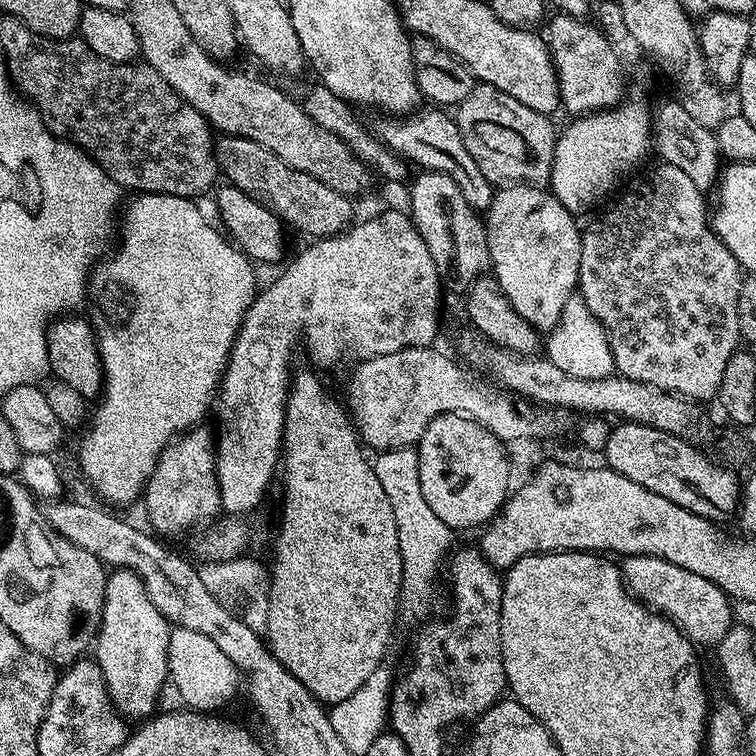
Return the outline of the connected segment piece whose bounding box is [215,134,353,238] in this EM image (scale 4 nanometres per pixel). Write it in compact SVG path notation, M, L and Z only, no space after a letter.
M227 134L221 135L215 146L216 163L223 179L225 176L231 187L242 190L254 198L254 202L269 208L289 229L297 228L308 238L323 238L337 236L353 223L353 201L349 197L326 186L326 182L318 182L318 178L310 174L302 174L302 170L294 170L294 166L286 166L286 162L282 162L278 154L270 154L266 146Z

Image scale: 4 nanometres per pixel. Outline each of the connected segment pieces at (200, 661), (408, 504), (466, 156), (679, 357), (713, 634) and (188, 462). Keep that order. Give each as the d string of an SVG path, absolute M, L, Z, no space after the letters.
M172 628L170 634L170 646L168 647L168 674L170 677L171 687L176 687L176 692L185 700L187 707L192 710L216 710L223 700L231 698L236 690L236 679L238 673L234 662L218 650L215 642L210 642L206 634L198 634L198 630L186 630L185 628Z
M415 447L392 448L388 452L381 452L375 457L374 467L378 482L382 482L382 490L386 490L386 498L390 498L394 522L398 526L398 546L404 563L404 581L400 587L402 608L403 611L420 612L431 602L436 592L436 571L439 568L441 571L453 547L454 532L446 526L446 522L442 522L442 518L438 518L438 514L434 514L434 510L430 510L430 506L426 506L426 498L422 498Z
M424 107L407 114L392 114L387 118L380 118L384 120L377 122L376 128L374 127L375 135L380 137L381 142L390 151L398 156L403 156L409 165L417 164L417 169L441 172L454 178L454 182L458 182L466 202L470 202L472 208L486 210L492 205L494 185L484 177L482 170L478 170L478 162L474 162L474 158L470 158L470 150L466 150L466 146L462 142L462 134L458 130L455 119L449 113L447 116L444 113L447 111L443 107Z
M663 162L657 163L657 165L653 172L648 172L641 180L634 181L625 192L617 191L599 209L601 212L597 211L591 217L593 220L588 225L583 225L580 233L578 294L586 302L590 314L594 314L594 318L604 328L612 355L612 366L619 375L630 378L634 382L649 384L651 388L674 392L693 402L708 399L711 401L716 395L718 386L722 386L722 370L726 370L726 362L730 362L730 358L738 351L738 345L741 343L738 330L738 290L742 279L742 269L740 263L734 258L734 254L730 254L730 250L726 250L726 246L716 236L716 231L712 229L710 208L709 205L704 205L705 193L700 192L698 186L694 186L694 182L690 182L689 176L682 174L682 170L678 170L678 166Z
M626 556L620 564L620 575L640 603L668 617L697 646L716 645L734 624L733 601L718 585L702 578L702 574L694 574L694 570L674 566L674 562L657 556Z
M193 426L169 441L142 489L144 508L152 523L151 531L161 537L188 532L203 516L215 517L220 508L214 432L204 427Z

